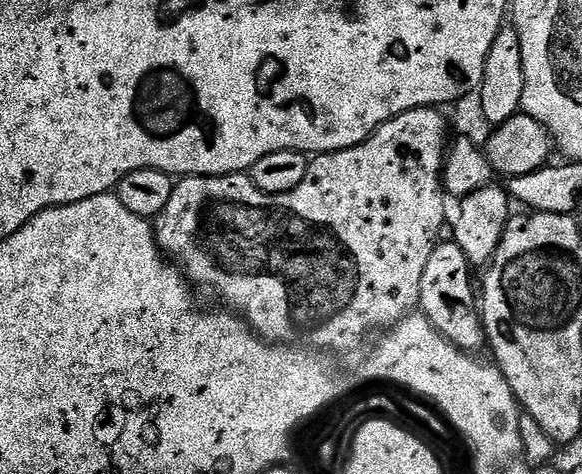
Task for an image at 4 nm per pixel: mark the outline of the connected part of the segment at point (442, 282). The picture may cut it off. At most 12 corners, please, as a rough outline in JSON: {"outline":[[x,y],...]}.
{"outline":[[436,243],[419,307],[468,353],[484,346],[473,268],[461,245]]}

